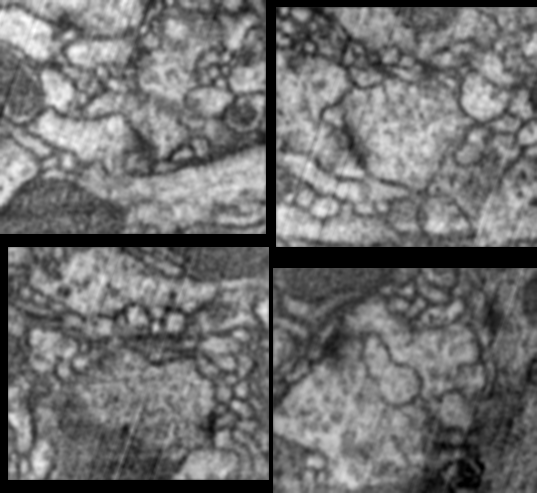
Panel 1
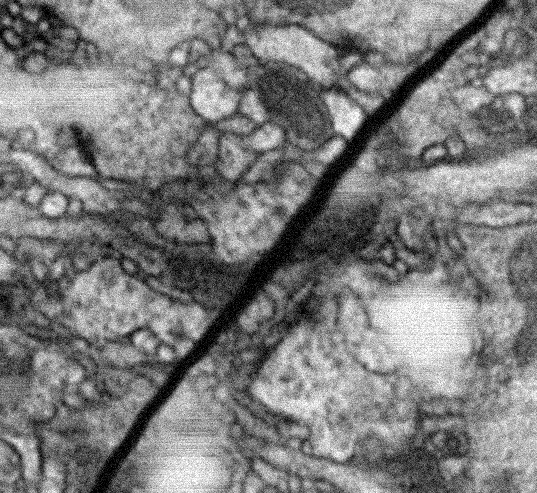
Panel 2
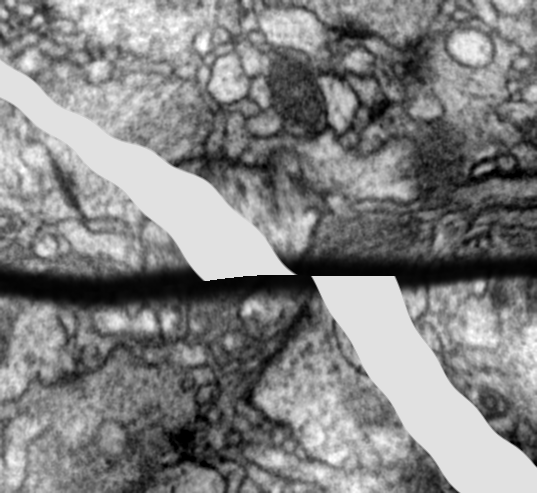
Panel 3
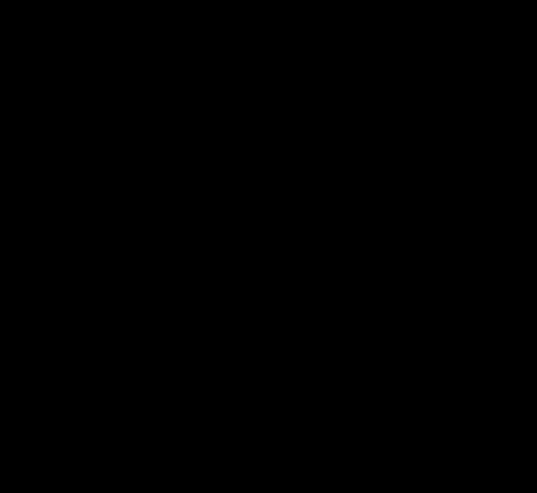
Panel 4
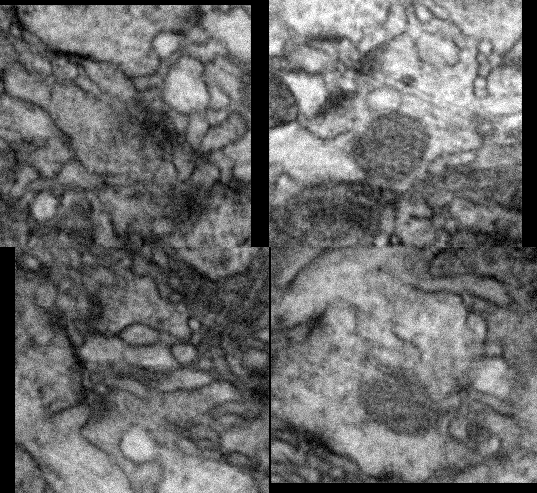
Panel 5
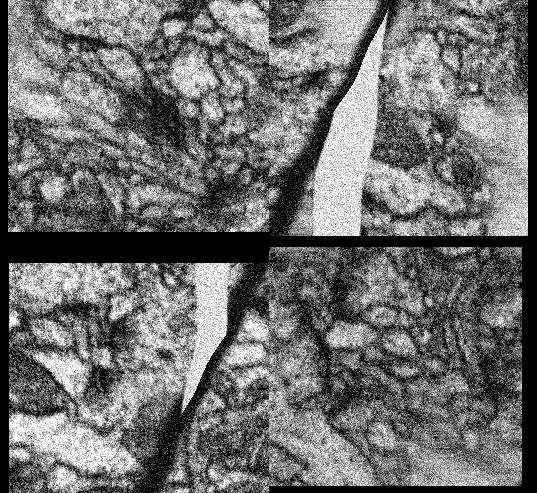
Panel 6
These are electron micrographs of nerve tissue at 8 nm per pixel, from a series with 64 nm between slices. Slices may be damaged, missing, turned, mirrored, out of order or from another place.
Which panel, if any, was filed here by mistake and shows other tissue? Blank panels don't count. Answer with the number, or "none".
none

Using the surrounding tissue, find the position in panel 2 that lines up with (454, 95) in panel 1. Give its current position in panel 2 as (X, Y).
(184, 94)

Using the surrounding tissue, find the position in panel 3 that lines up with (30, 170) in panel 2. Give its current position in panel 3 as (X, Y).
(18, 214)

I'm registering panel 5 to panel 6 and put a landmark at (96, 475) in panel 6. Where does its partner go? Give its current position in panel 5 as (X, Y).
(313, 184)

